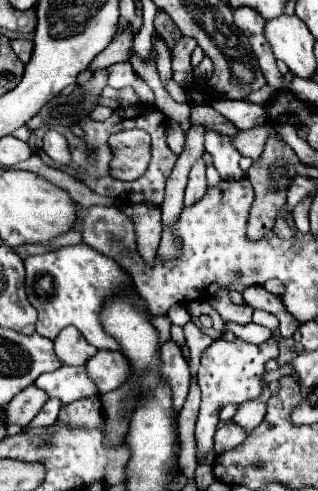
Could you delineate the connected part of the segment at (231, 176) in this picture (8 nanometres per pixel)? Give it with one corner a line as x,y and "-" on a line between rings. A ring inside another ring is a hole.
207,132
205,134
205,150
211,152
213,166
221,174
221,180
239,182
239,180
247,178
245,172
239,166
241,154
231,144
231,138
227,138
223,134
217,134
217,132

